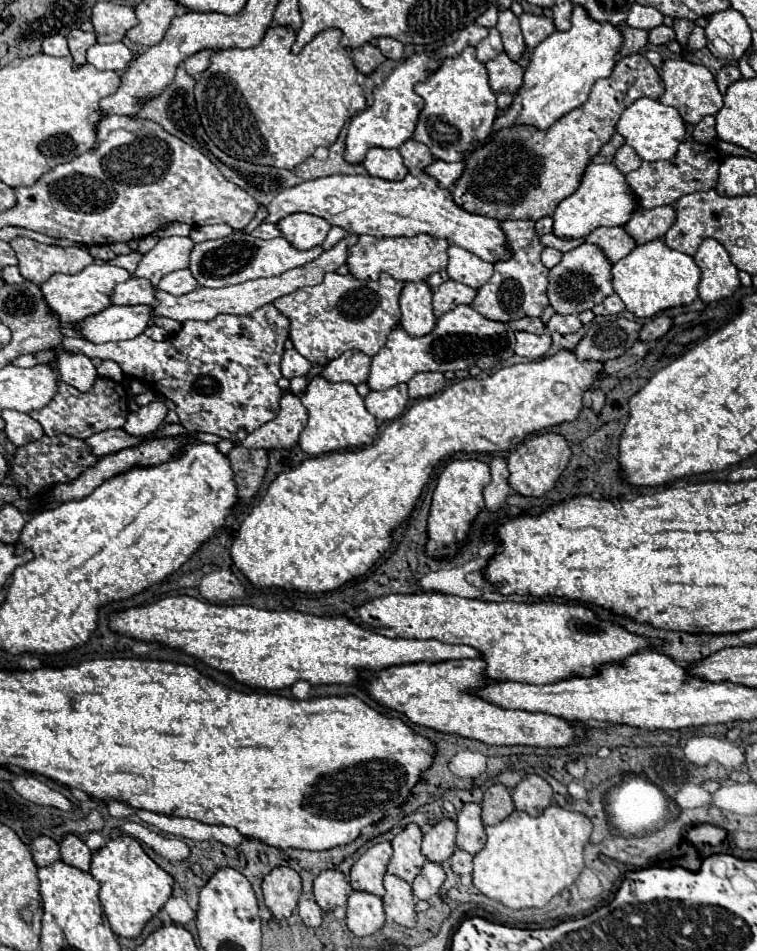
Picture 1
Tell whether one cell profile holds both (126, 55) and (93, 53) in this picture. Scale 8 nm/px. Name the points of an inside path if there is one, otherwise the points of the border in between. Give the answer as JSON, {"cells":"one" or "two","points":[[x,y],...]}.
{"cells":"one","points":[[113,51],[98,51]]}

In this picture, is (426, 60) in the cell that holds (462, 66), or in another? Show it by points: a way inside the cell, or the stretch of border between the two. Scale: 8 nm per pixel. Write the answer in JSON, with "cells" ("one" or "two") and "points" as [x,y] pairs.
{"cells":"two","points":[[422,100],[422,97],[415,93],[415,85],[427,81],[435,71],[439,70],[445,59],[457,58],[468,46],[475,46]]}

